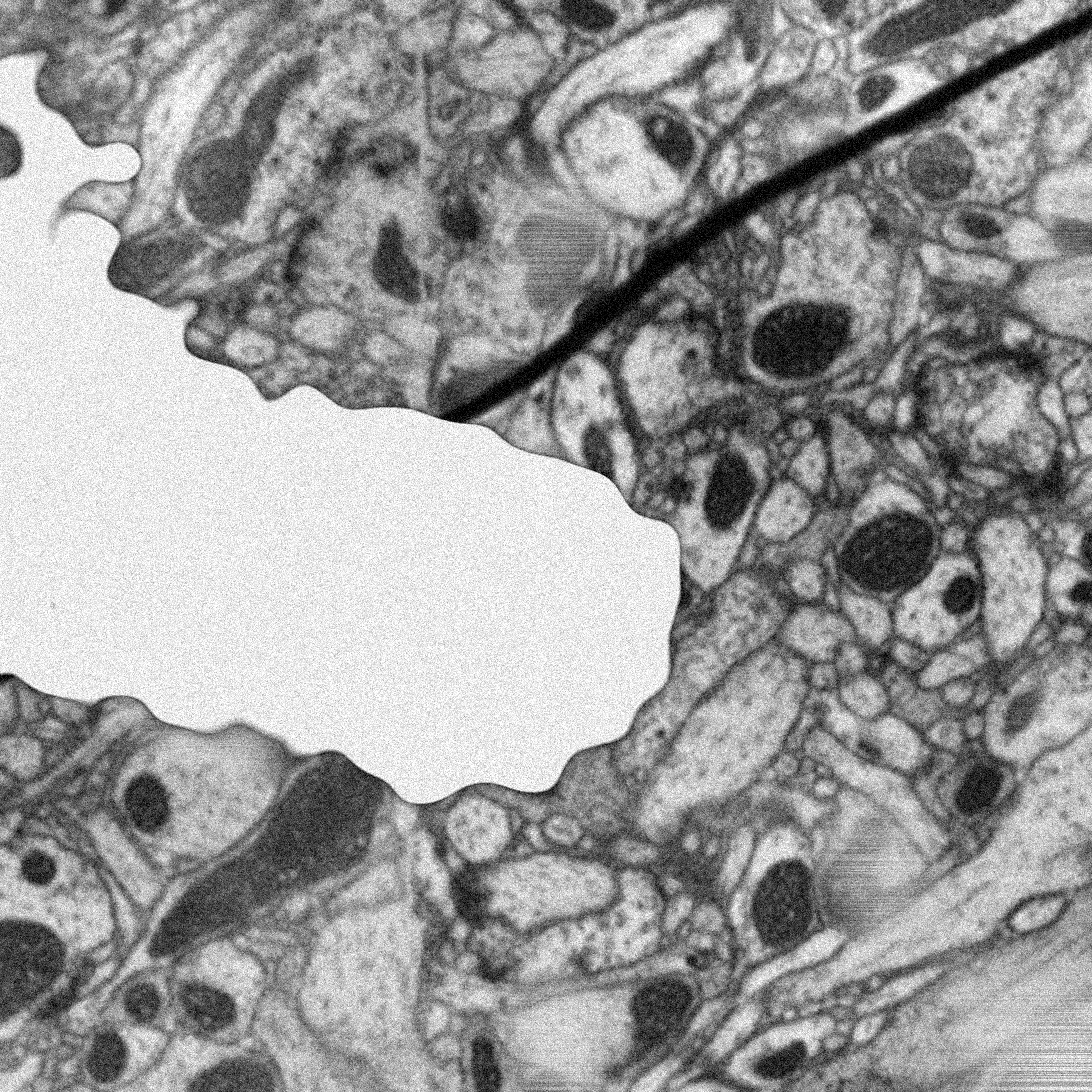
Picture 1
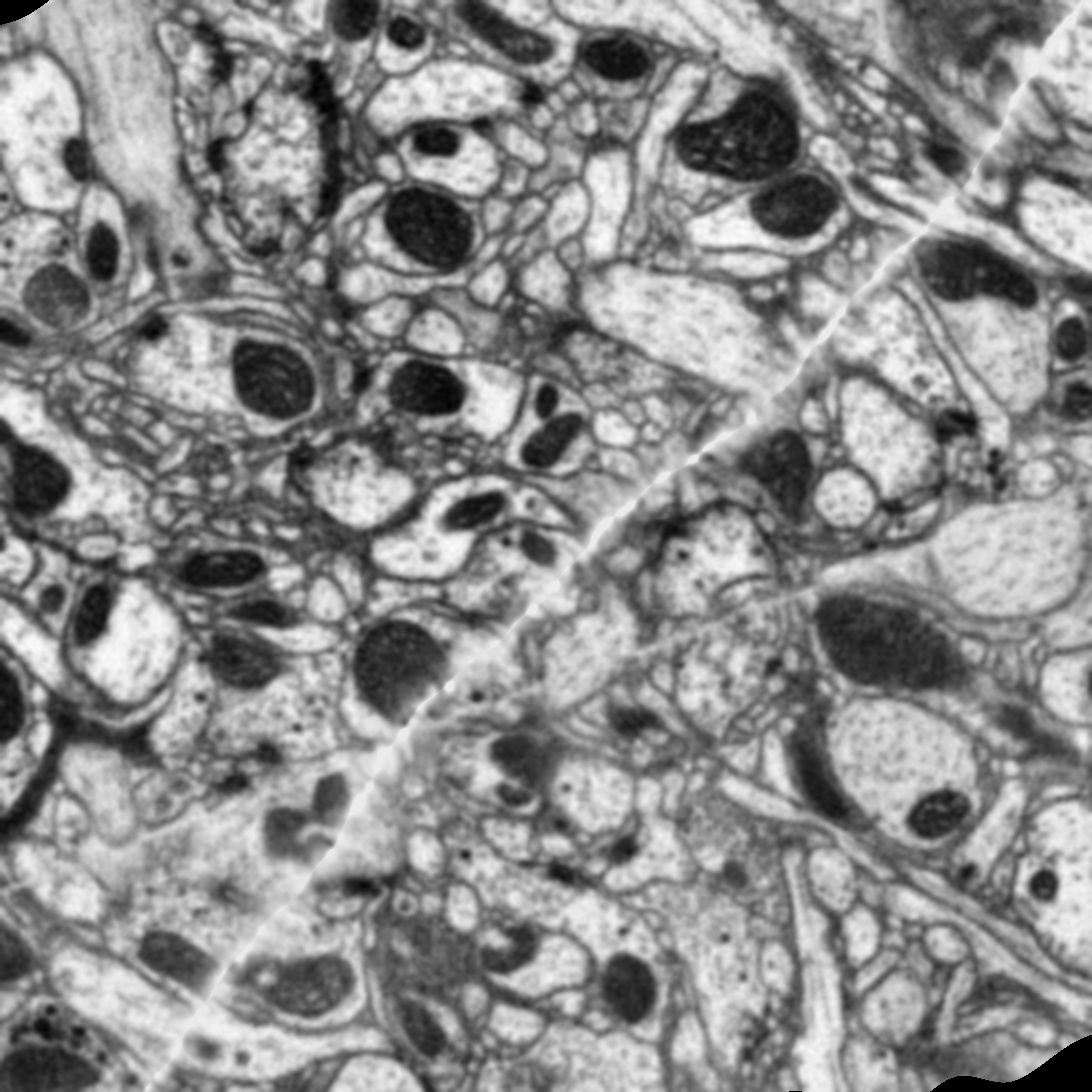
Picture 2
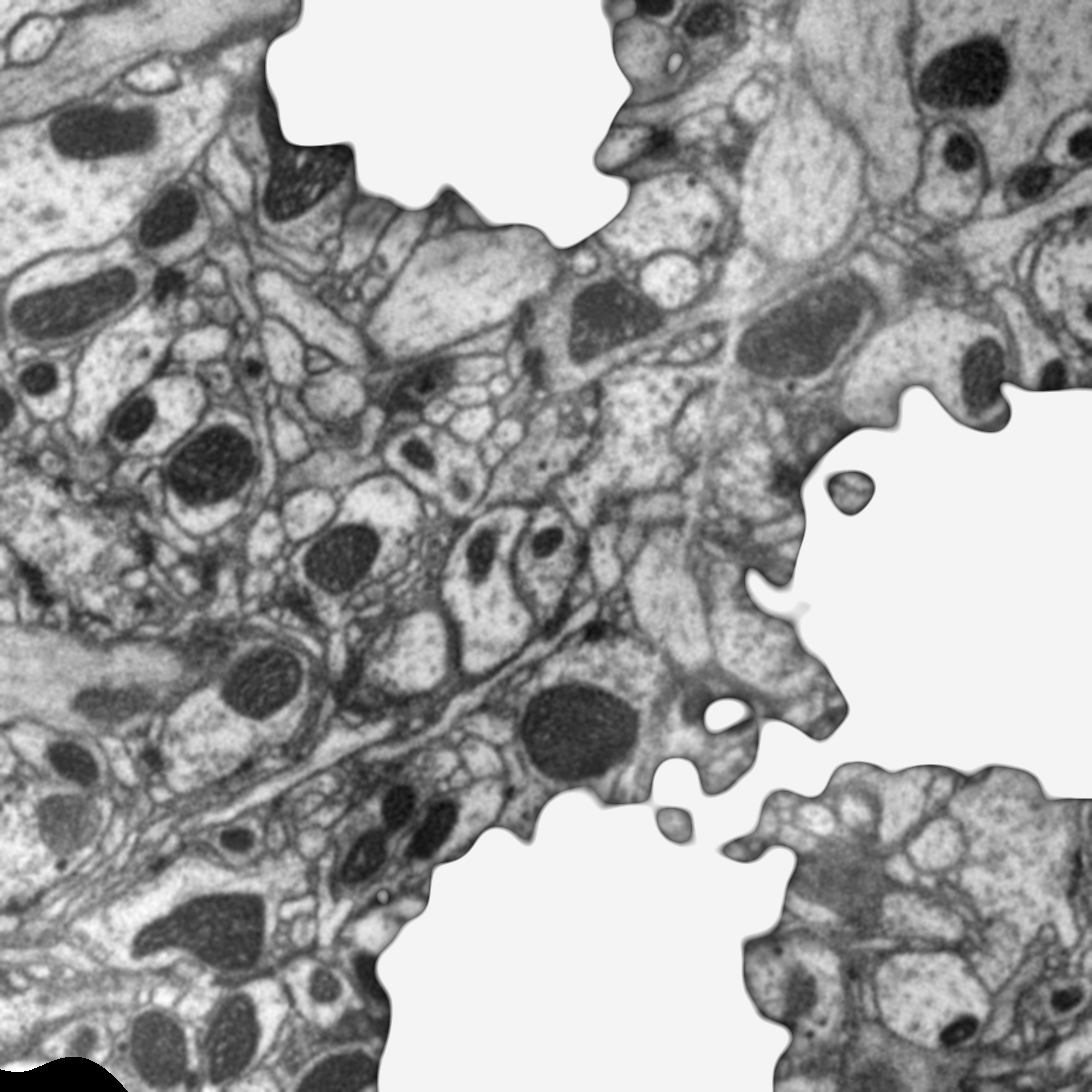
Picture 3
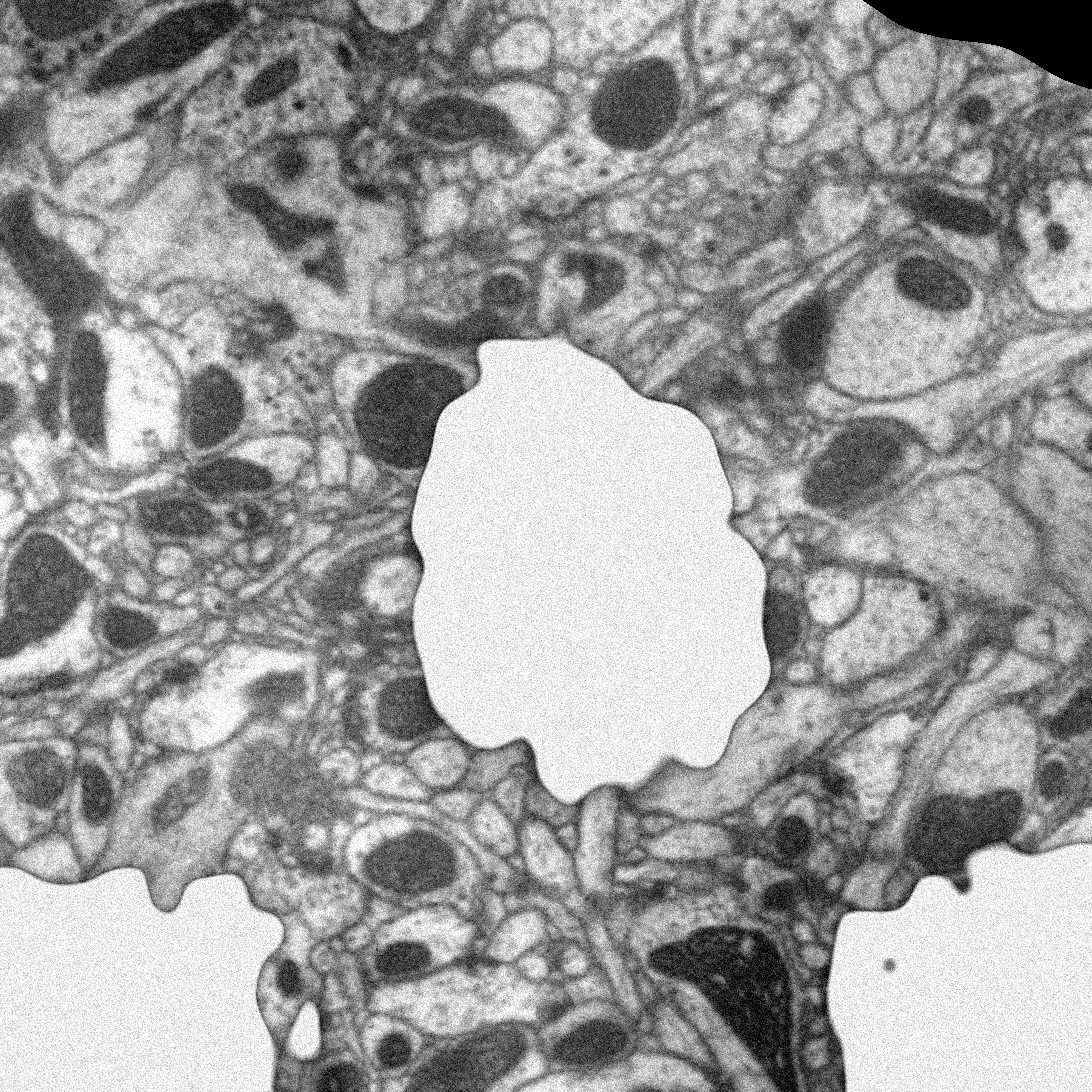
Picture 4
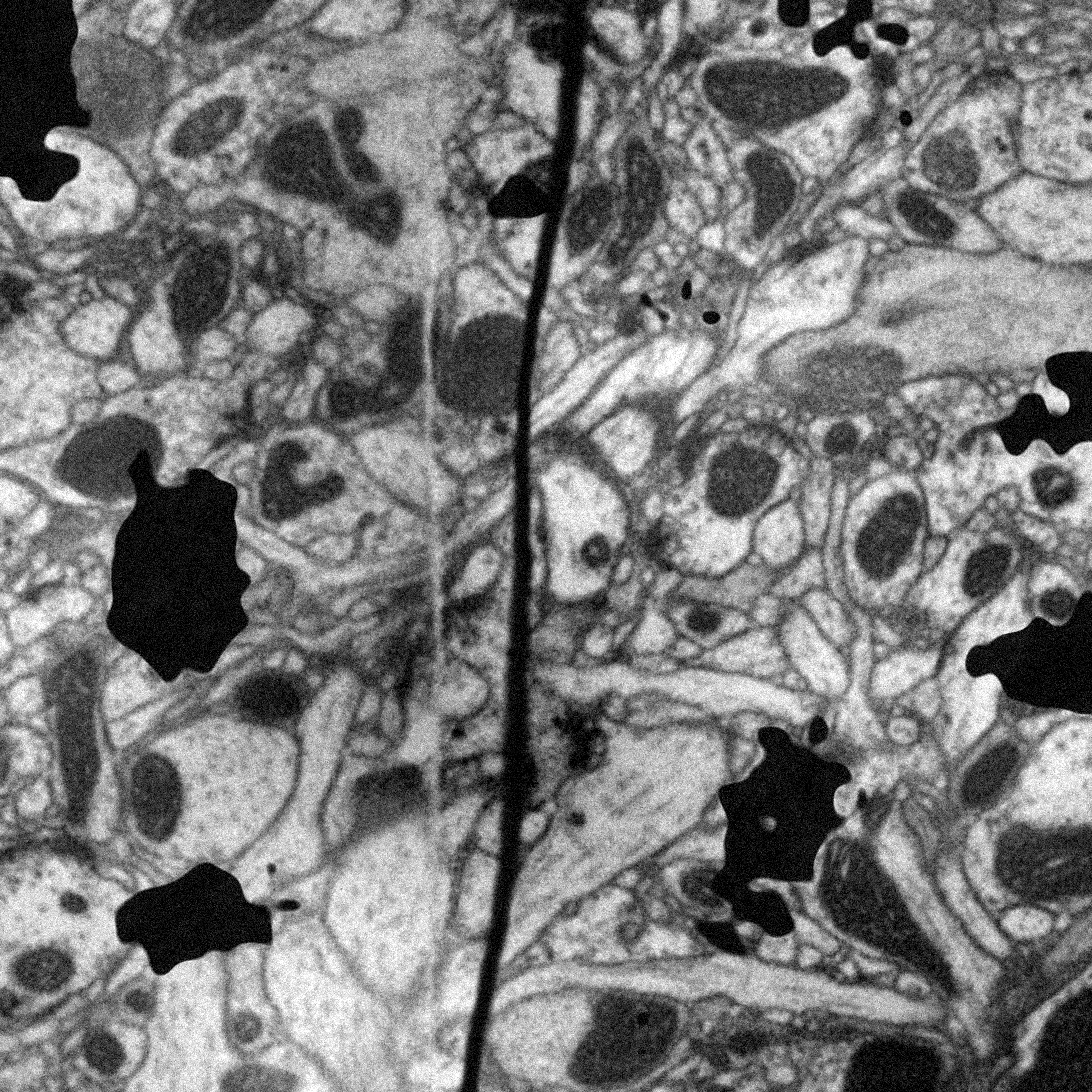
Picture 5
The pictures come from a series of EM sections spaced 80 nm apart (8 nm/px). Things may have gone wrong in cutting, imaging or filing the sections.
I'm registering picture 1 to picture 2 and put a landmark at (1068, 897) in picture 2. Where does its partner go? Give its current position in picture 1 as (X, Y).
(21, 890)

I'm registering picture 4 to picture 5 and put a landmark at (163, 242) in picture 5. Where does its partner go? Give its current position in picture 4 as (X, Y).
(415, 71)

